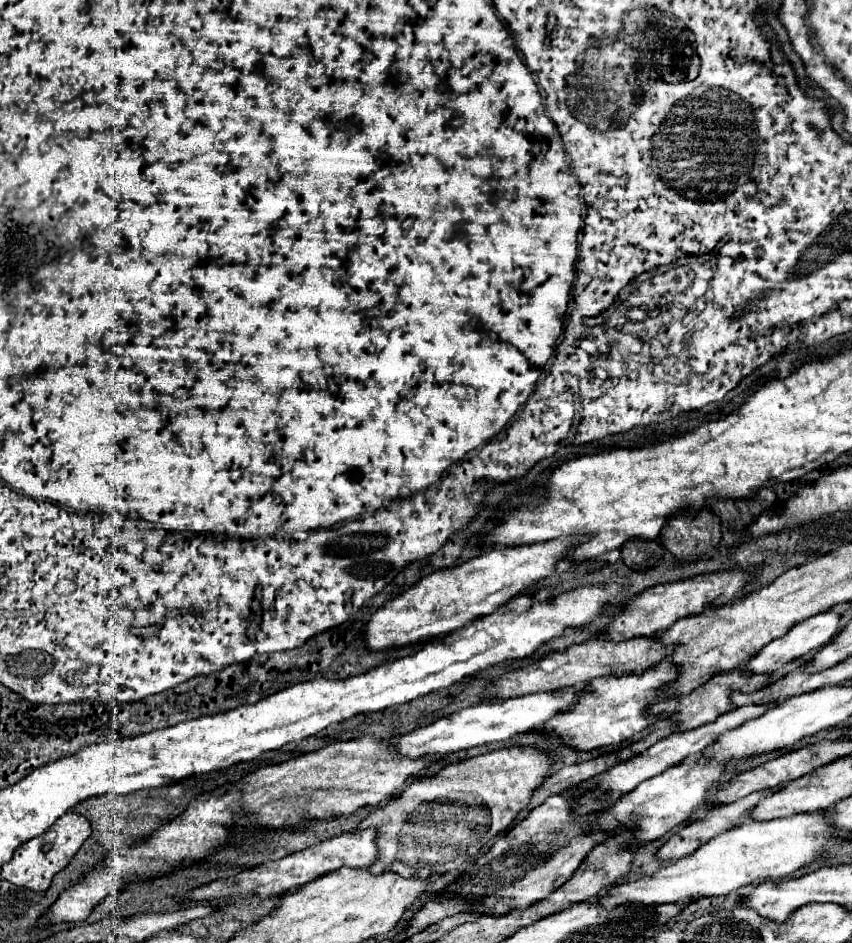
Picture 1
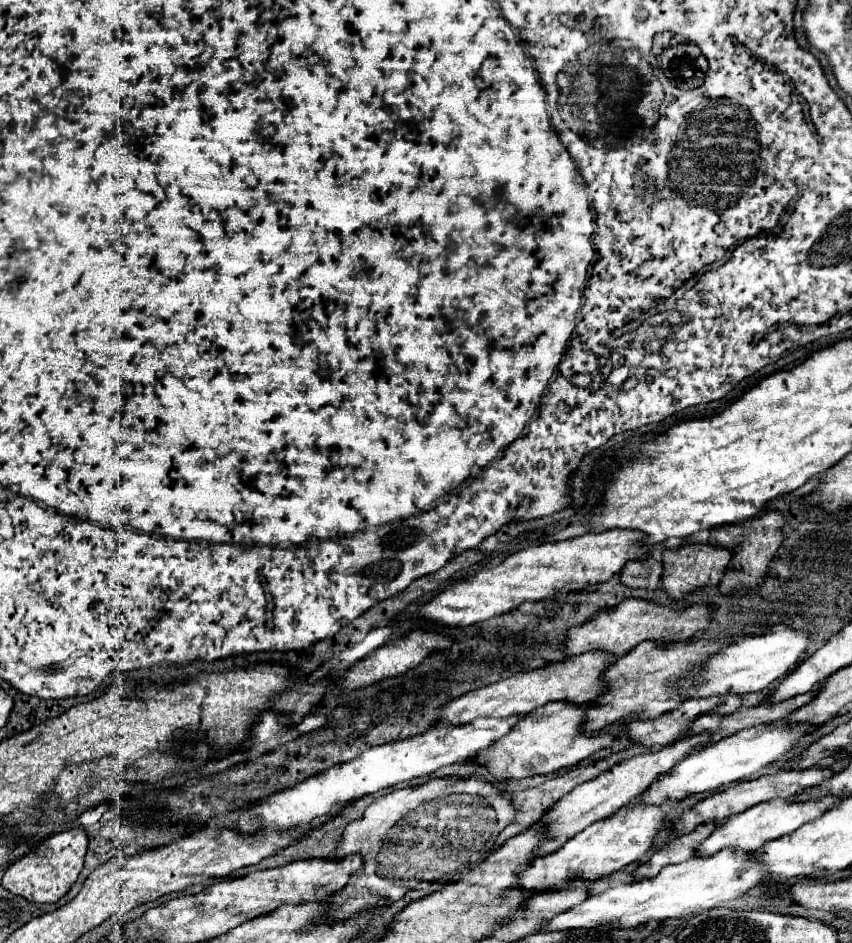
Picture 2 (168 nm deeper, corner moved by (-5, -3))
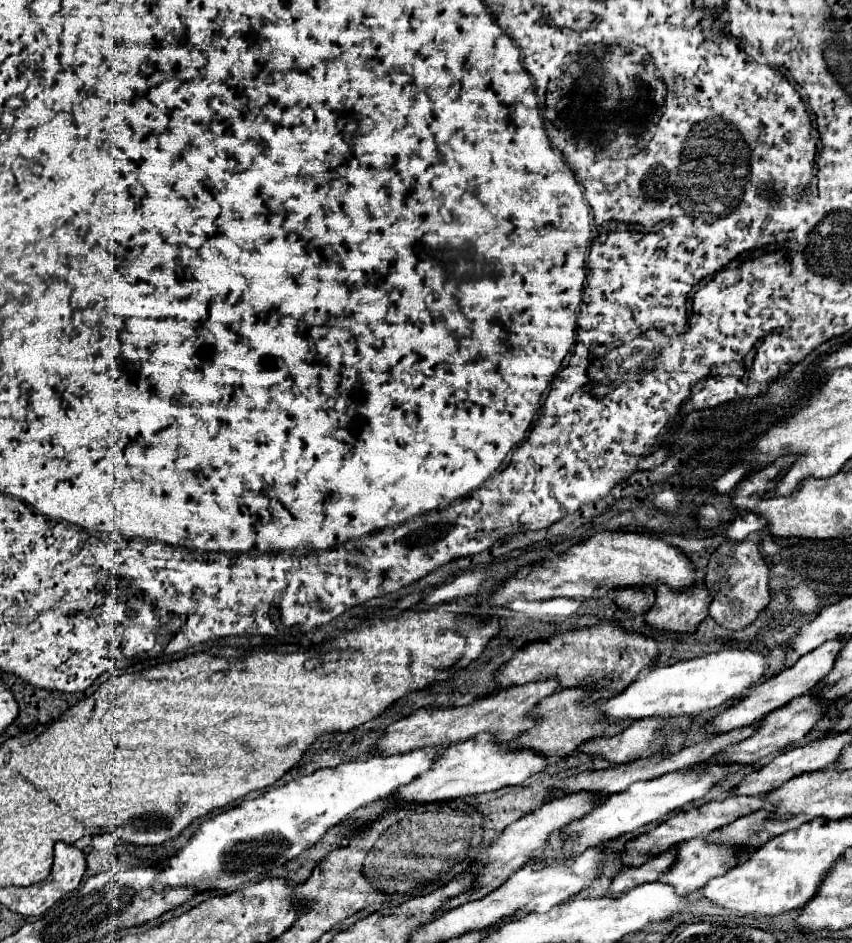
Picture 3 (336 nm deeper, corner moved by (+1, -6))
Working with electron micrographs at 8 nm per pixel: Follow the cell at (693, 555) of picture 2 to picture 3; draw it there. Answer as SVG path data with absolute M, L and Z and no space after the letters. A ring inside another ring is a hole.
M702 583L686 591L672 591L666 585L658 585L656 603L644 615L644 621L666 633L694 633L706 619L708 605L710 593Z

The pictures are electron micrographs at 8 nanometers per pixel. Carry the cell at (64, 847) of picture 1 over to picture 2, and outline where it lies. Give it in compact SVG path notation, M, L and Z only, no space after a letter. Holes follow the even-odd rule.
M70 828L58 834L52 834L44 838L38 848L28 852L26 856L18 858L10 868L6 870L2 878L2 886L10 890L12 894L24 896L26 900L34 900L40 904L52 904L58 902L70 886L76 882L82 864L84 864L84 854L88 846L88 834L84 828Z

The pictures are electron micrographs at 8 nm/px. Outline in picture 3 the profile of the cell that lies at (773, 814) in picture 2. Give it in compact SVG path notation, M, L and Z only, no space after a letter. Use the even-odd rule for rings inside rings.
M692 839L678 847L676 865L670 867L658 881L670 883L678 895L690 895L704 887L712 877L724 875L736 865L736 847L706 843Z

